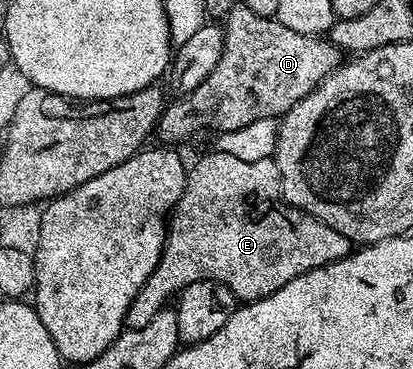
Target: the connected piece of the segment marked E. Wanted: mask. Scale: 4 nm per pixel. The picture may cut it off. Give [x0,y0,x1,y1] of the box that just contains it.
[124,149,354,330]

